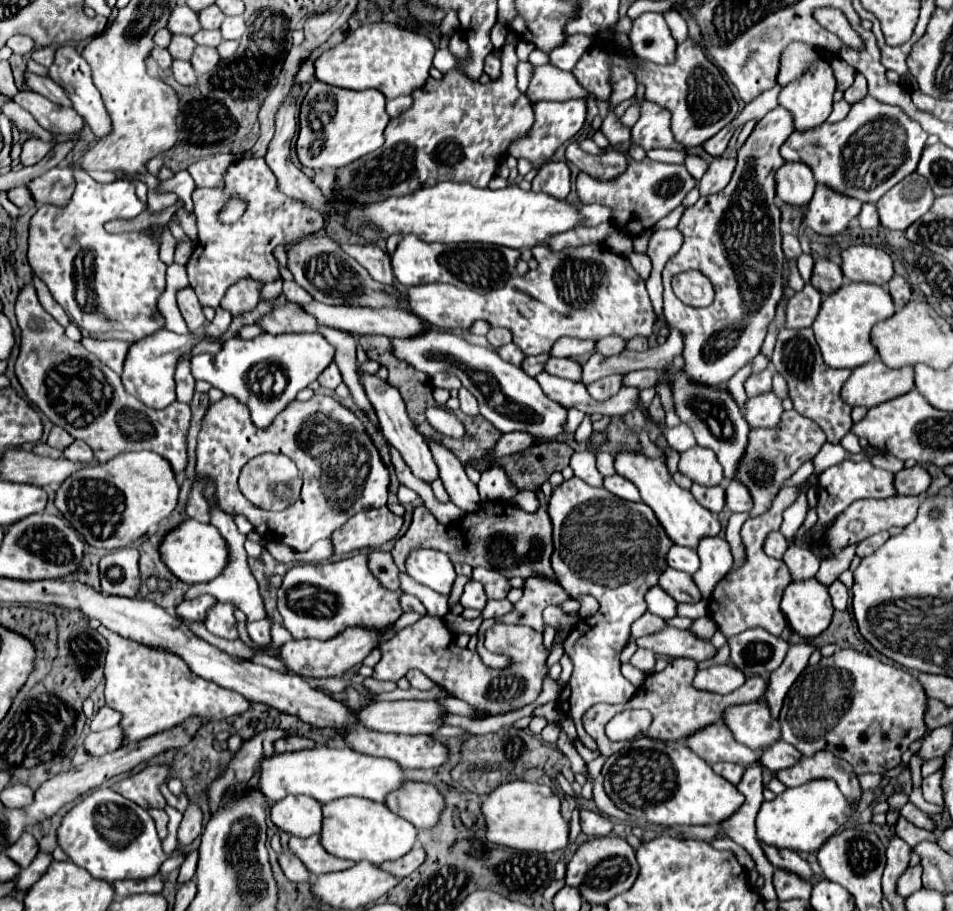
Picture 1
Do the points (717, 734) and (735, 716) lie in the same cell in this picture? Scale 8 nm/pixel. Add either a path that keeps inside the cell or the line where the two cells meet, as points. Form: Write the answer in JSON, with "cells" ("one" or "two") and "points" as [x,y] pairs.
{"cells":"two","points":[[722,722],[725,723],[725,726],[731,731],[733,738],[737,742],[760,753]]}

